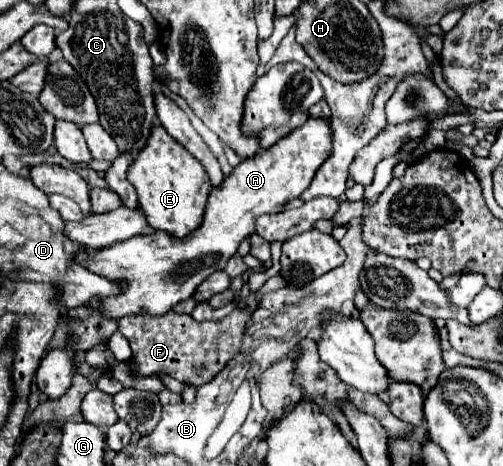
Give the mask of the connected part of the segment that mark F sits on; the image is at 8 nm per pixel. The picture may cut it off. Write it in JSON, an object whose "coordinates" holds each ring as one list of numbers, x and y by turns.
{"coordinates":[[233,309,233,313,221,321,195,321,191,315,179,315,175,311,159,315,159,319,151,319,151,315,129,315,127,319,119,319,119,333,129,341,133,349,135,369,141,375,165,373,179,379,181,383,199,387,209,379,213,379,227,365,227,359,233,359,239,353,243,339,243,325,247,323,247,317,251,317,251,313,241,313,239,309]]}

